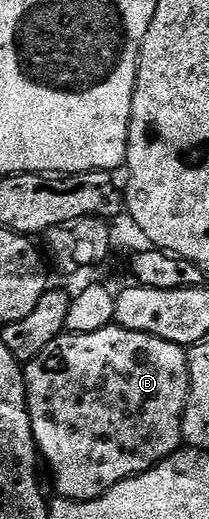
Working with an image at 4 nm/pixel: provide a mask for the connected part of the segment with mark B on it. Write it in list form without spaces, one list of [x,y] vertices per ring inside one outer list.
[[[113,322],[102,330],[94,330],[94,334],[78,334],[68,332],[60,336],[38,358],[27,361],[23,365],[24,385],[28,387],[28,413],[34,430],[36,447],[39,455],[48,463],[52,471],[52,484],[56,487],[55,495],[62,500],[93,500],[98,498],[107,488],[113,488],[131,476],[142,474],[146,470],[155,468],[168,456],[180,451],[184,440],[184,407],[188,401],[188,391],[192,385],[192,376],[188,373],[188,354],[185,345],[166,342],[157,336],[142,334],[134,330],[126,330]]]

